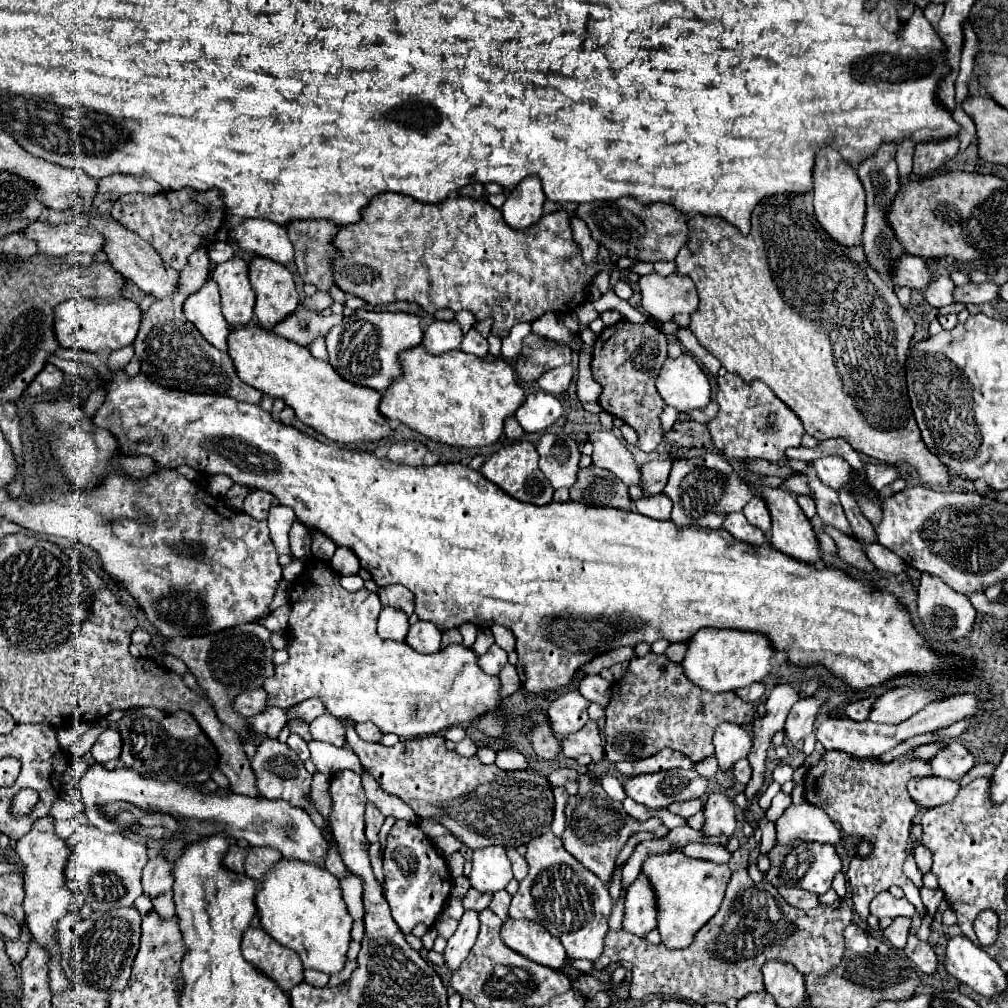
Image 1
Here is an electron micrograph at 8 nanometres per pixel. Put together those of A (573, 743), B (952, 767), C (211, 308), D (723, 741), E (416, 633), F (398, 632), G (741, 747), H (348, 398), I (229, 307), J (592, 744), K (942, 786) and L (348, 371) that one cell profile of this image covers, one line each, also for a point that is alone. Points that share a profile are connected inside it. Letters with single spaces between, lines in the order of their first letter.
A J
B
C
D G
E
F
H
I
K
L

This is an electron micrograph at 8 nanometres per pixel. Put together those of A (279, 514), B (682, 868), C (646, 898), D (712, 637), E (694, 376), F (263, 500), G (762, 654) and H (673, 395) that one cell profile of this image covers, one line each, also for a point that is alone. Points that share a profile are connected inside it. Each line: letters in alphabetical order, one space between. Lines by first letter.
A
B
C
D G
E H
F

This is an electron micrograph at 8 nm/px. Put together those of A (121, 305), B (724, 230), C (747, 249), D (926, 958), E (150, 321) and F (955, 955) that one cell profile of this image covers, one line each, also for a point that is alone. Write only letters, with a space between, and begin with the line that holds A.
A
B C
D
E
F

